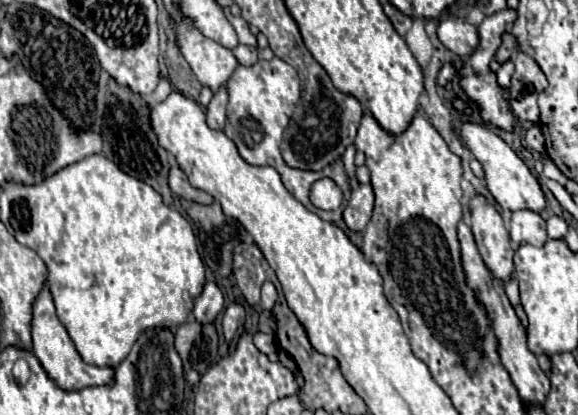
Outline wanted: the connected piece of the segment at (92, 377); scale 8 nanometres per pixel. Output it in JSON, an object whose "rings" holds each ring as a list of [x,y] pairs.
{"rings":[[[43,284],[39,296],[33,300],[33,318],[31,318],[31,338],[33,338],[33,352],[39,358],[41,366],[47,370],[47,374],[63,388],[63,390],[81,390],[87,386],[101,386],[109,384],[113,380],[113,370],[111,368],[99,368],[83,362],[79,356],[73,340],[69,338],[65,326],[59,322],[53,306],[53,298],[49,294],[47,284]]]}

